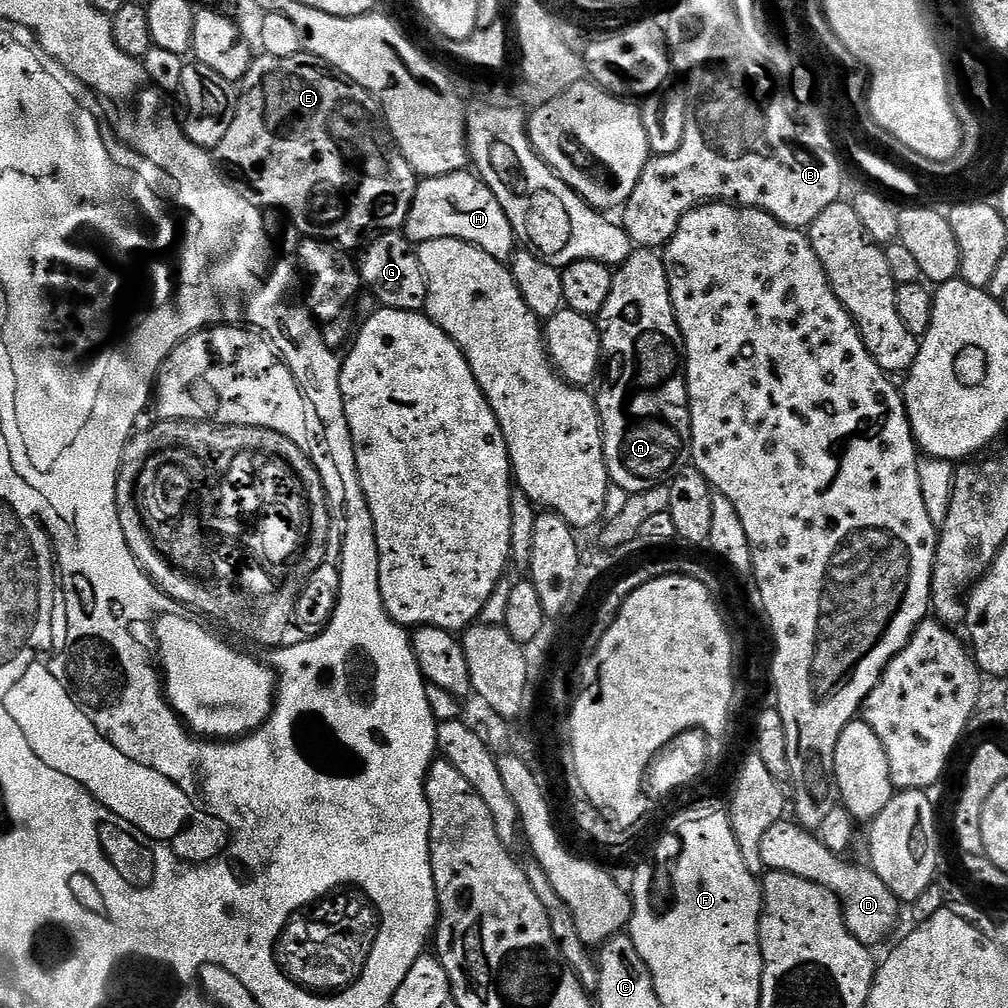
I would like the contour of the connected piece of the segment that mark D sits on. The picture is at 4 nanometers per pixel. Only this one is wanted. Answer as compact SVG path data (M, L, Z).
M783 820L766 830L762 838L761 855L765 869L788 872L828 887L843 904L844 918L850 933L867 948L874 948L874 945L893 935L901 901L871 867L844 861L843 857L826 847L817 835L801 828L799 823Z

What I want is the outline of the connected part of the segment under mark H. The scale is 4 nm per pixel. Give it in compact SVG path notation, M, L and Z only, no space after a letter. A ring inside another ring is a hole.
M465 170L423 177L417 183L412 205L406 214L403 235L408 237L413 246L430 242L434 238L458 238L486 250L490 258L511 261L518 248L516 231L502 210L494 190L490 190L490 186L486 186L479 175L472 173L471 176L470 173Z

